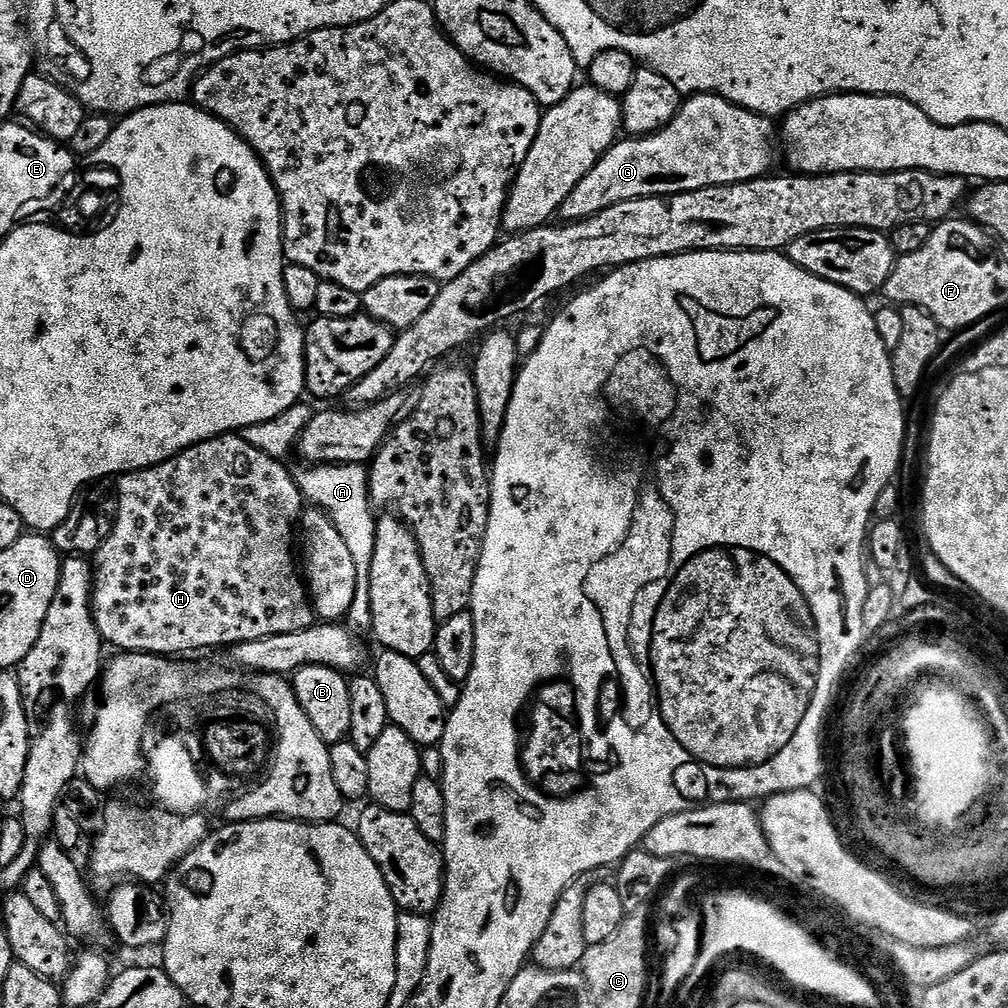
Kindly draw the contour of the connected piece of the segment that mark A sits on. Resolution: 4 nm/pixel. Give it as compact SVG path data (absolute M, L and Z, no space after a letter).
M318 464L315 466L304 466L301 467L301 469L301 472L298 472L298 483L300 485L301 494L304 495L305 501L307 501L311 507L319 508L320 511L325 512L326 515L328 515L330 522L334 522L334 526L338 530L338 534L342 534L342 539L346 541L346 547L350 549L350 555L354 558L354 570L358 570L358 582L356 583L356 589L354 590L354 602L348 611L348 615L346 617L347 623L356 630L361 630L360 628L364 628L364 630L371 629L372 611L370 610L370 562L374 562L374 538L376 537L376 522L378 516L377 513L372 513L372 511L374 511L374 505L368 491L368 468L362 464Z

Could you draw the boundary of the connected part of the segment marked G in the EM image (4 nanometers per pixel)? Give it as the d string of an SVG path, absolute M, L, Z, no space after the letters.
M712 92L692 94L681 103L680 112L665 128L652 136L624 138L612 145L598 163L588 171L586 178L570 190L566 202L562 202L558 216L561 221L585 220L618 202L651 196L673 196L703 188L741 184L761 179L773 168L776 126L769 117L748 111Z

